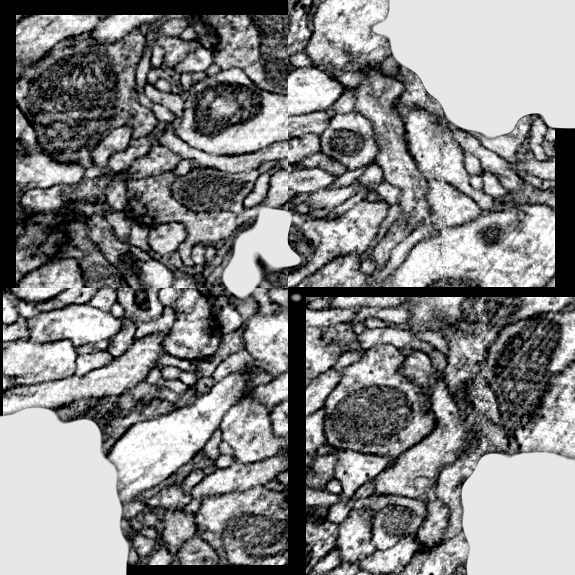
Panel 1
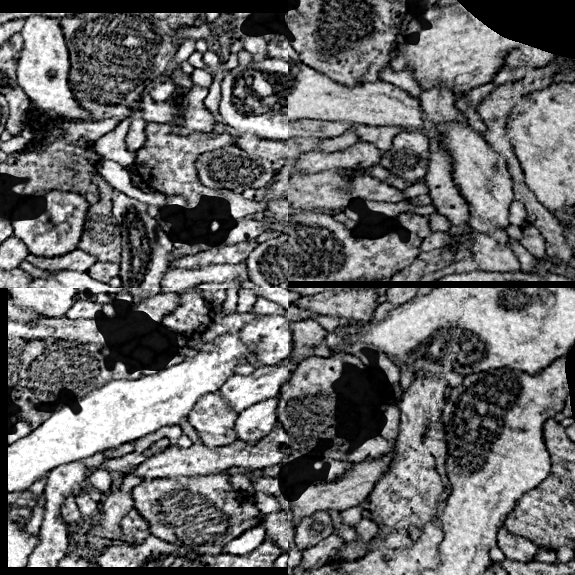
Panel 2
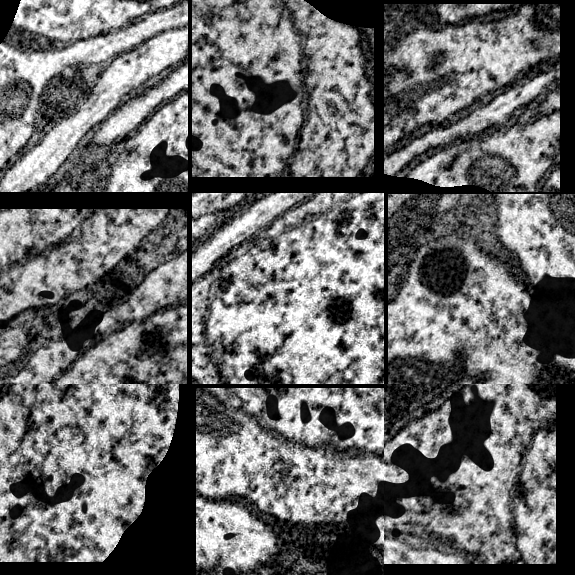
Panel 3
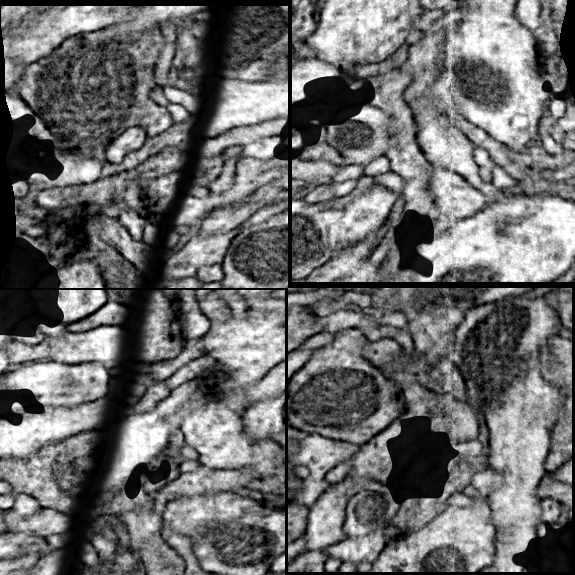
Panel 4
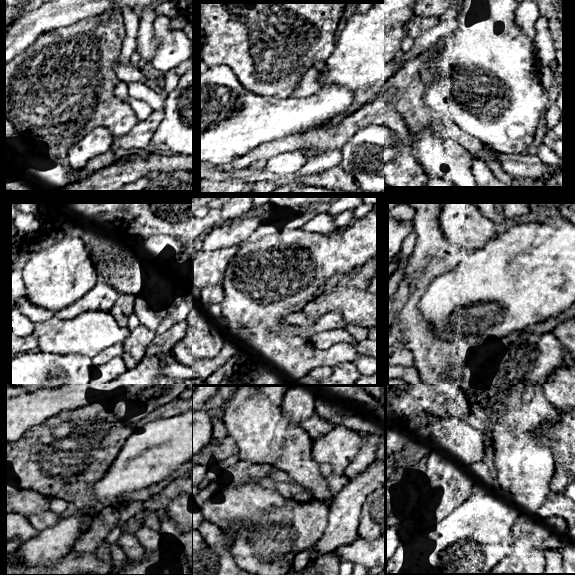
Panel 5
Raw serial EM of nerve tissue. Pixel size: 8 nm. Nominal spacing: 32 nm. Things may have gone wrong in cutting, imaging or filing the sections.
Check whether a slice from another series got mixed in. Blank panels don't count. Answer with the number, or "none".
3

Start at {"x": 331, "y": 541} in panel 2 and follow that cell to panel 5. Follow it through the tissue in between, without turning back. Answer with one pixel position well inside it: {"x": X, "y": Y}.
{"x": 368, "y": 553}

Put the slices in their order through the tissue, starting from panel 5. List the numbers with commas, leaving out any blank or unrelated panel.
5, 4, 1, 2

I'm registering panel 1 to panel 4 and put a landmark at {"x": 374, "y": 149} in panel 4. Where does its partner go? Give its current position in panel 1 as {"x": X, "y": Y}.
{"x": 367, "y": 158}

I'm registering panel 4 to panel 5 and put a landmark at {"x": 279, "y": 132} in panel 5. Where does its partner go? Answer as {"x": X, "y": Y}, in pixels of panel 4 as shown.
{"x": 251, "y": 117}

